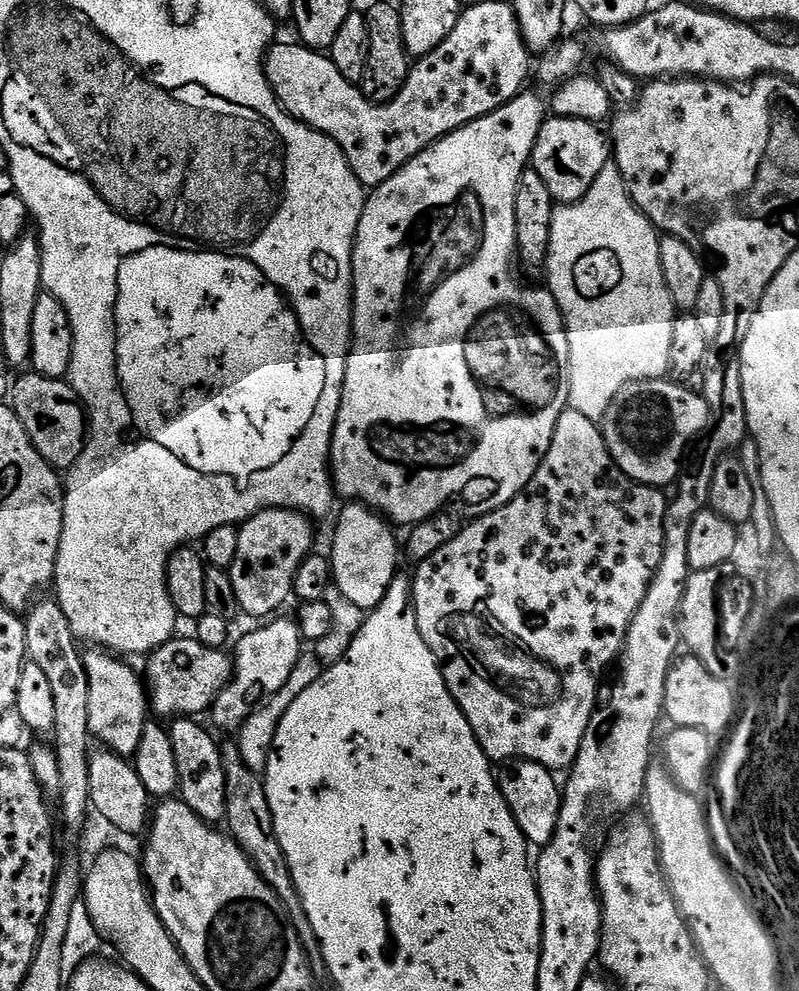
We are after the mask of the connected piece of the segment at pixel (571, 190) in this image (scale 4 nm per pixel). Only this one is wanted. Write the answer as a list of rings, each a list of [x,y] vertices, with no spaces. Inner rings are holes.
[[[557,115],[545,119],[540,127],[530,166],[546,182],[546,190],[550,190],[557,205],[577,204],[610,162],[610,140],[600,133],[600,128],[599,123],[590,120]]]

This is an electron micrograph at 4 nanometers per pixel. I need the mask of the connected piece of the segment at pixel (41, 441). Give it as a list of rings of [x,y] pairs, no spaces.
[[[29,371],[29,376],[15,377],[10,388],[10,406],[18,414],[30,442],[51,468],[67,470],[82,454],[86,439],[86,409],[67,379],[55,380]]]

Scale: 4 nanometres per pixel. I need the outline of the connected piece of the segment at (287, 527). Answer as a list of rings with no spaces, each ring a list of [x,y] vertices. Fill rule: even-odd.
[[[267,508],[239,525],[238,555],[234,558],[230,569],[232,595],[236,597],[239,611],[249,612],[252,616],[264,616],[260,618],[268,618],[277,611],[275,608],[287,596],[293,595],[292,579],[298,574],[298,566],[302,566],[304,559],[313,551],[312,524],[313,521],[303,512],[293,512],[290,508]]]

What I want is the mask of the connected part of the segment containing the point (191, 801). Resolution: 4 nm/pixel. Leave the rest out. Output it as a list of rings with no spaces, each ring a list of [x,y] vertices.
[[[176,718],[171,721],[168,728],[170,743],[174,746],[174,759],[178,762],[178,789],[179,799],[194,810],[208,824],[219,825],[226,817],[226,774],[224,773],[224,763],[220,757],[220,744],[206,729],[192,718]]]

